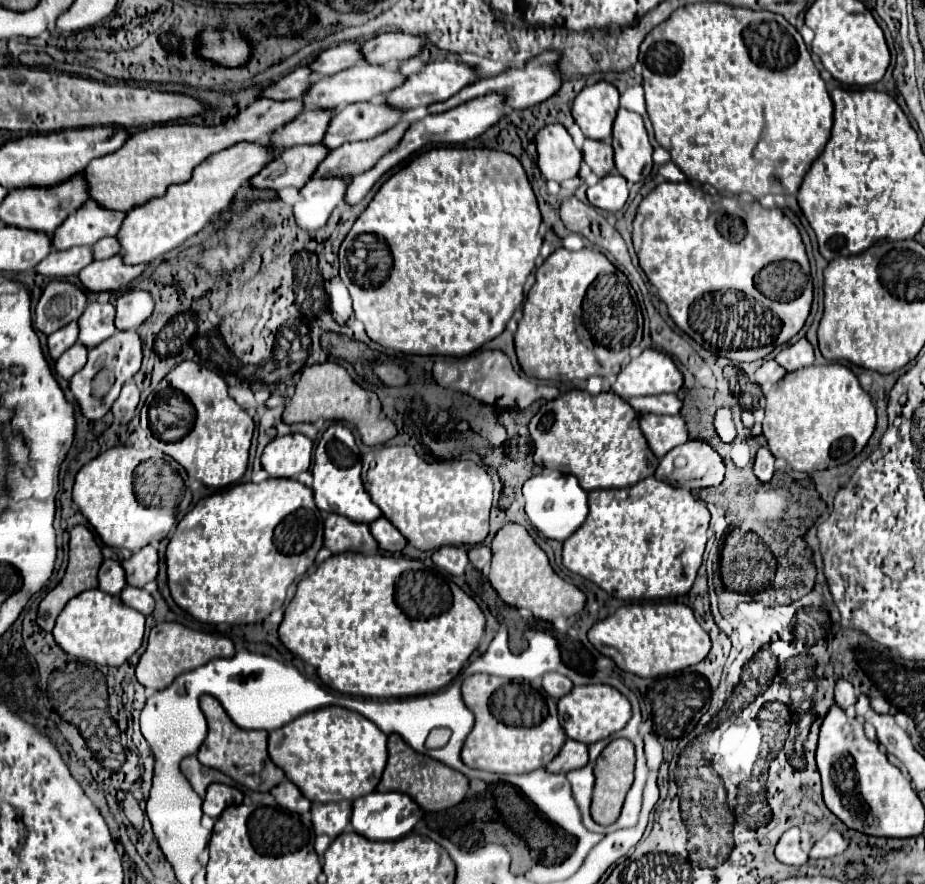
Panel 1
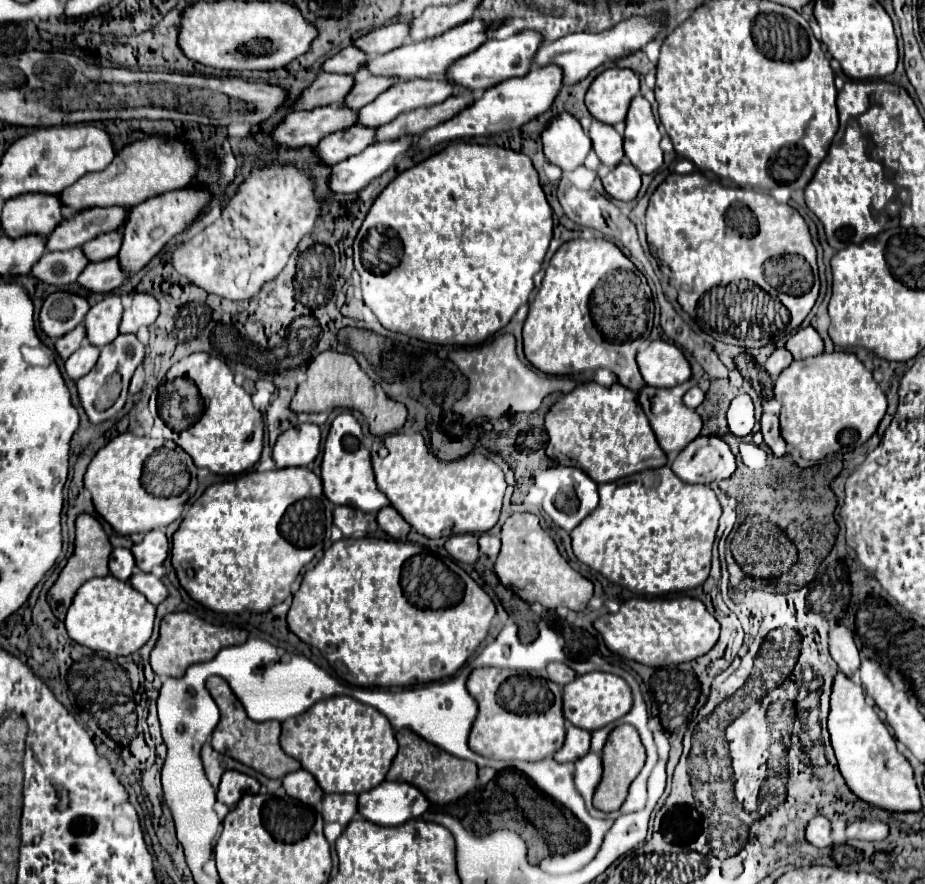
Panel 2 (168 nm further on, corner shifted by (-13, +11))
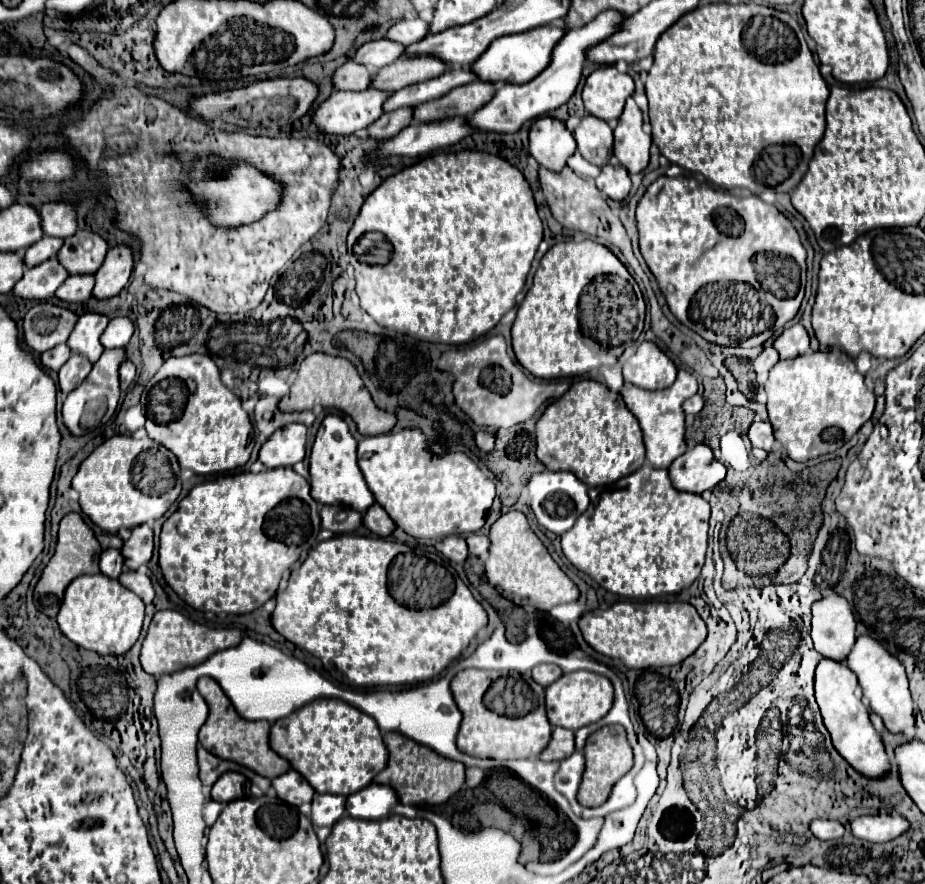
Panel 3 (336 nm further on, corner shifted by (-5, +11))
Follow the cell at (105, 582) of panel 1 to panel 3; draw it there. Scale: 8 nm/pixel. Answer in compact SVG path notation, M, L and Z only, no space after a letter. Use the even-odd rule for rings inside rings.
M108 548L100 554L100 570L108 578L118 578L120 572L122 572L122 566L124 566L124 558L122 558L120 550Z

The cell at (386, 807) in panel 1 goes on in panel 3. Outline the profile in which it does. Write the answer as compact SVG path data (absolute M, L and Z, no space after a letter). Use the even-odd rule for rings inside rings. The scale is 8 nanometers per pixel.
M368 784L360 792L354 792L346 798L346 812L352 818L362 820L380 820L390 814L390 808L398 802L396 792L384 784Z

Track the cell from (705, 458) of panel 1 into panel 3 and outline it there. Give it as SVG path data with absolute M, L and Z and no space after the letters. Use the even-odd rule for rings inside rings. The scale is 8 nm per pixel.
M698 444L684 456L676 458L668 472L676 490L702 494L724 480L726 466L714 458L706 444Z

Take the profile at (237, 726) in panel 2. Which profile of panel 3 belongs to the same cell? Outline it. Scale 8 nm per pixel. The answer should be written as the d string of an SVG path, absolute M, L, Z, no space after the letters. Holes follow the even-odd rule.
M200 678L198 680L198 692L202 694L202 698L206 700L206 704L210 708L208 720L200 728L200 744L208 752L212 752L212 754L216 754L216 756L220 756L224 760L232 760L232 762L236 762L240 766L246 766L246 768L254 770L256 774L260 774L264 778L270 778L270 780L290 770L288 760L280 758L268 746L268 734L270 734L270 726L272 726L270 722L266 722L266 720L248 722L242 716L238 716L232 702L228 700L228 696L222 692L220 684L214 678Z

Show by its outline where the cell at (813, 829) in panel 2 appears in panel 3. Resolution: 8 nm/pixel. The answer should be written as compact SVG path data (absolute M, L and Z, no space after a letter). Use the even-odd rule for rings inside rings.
M826 818L814 820L810 824L810 830L820 840L838 840L844 836L844 826L838 820L826 820Z

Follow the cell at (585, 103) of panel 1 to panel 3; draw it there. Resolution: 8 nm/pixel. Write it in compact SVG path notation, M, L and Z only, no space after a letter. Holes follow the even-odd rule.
M602 66L586 78L582 100L592 116L610 120L622 114L632 92L634 80L628 74L620 74L616 66Z

